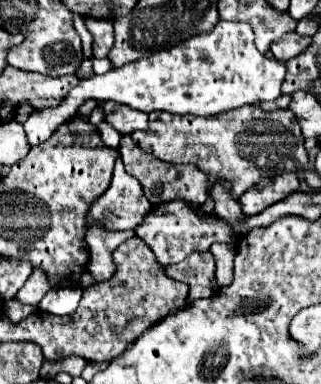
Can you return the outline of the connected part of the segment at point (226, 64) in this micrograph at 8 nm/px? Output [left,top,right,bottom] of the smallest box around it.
[23,21,287,147]

